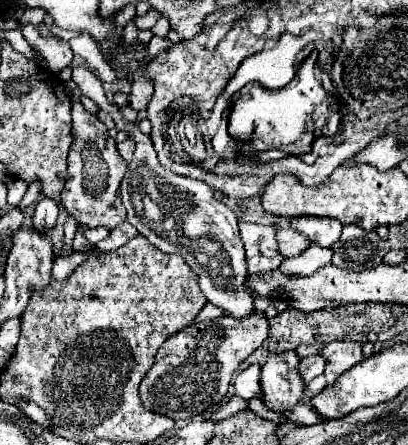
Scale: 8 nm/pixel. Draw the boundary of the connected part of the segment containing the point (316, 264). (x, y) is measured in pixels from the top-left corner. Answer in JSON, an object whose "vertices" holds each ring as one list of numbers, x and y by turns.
{"vertices":[[309,245,309,249,305,249,305,253,293,257,293,259,285,259,279,265,279,271,295,273,295,275,313,275,317,269,321,269,329,263,331,263,331,249]]}

